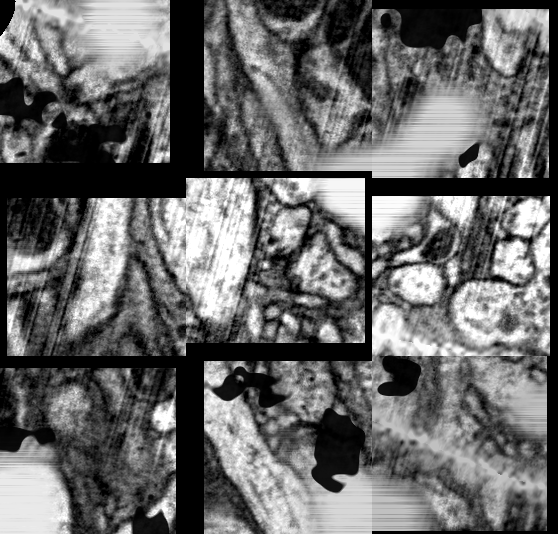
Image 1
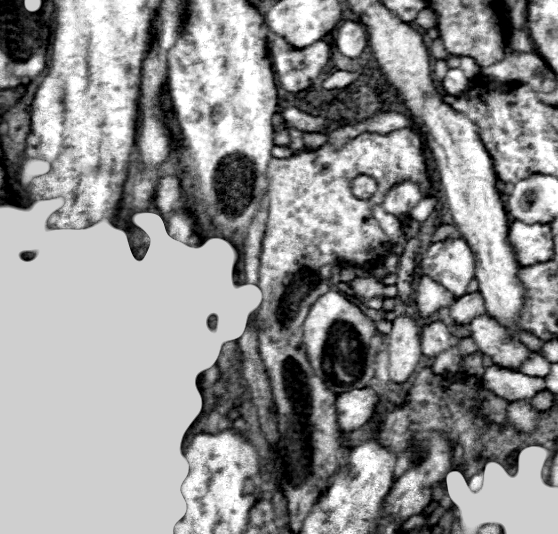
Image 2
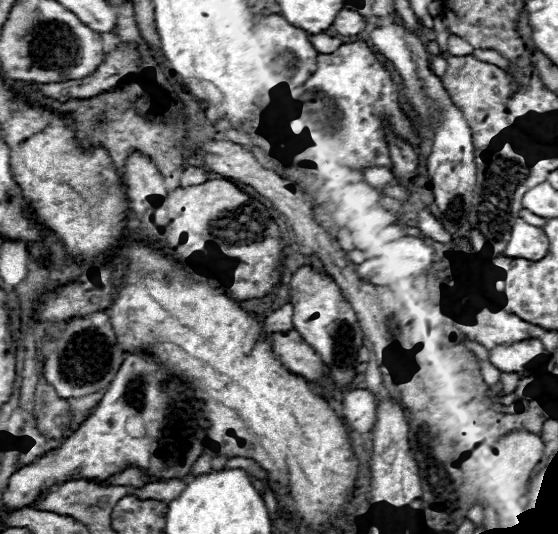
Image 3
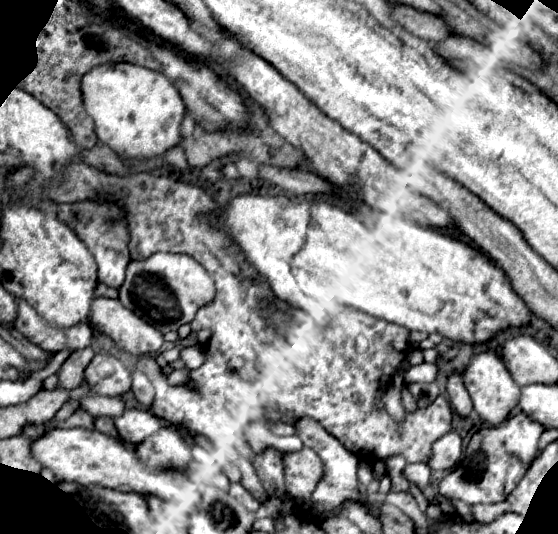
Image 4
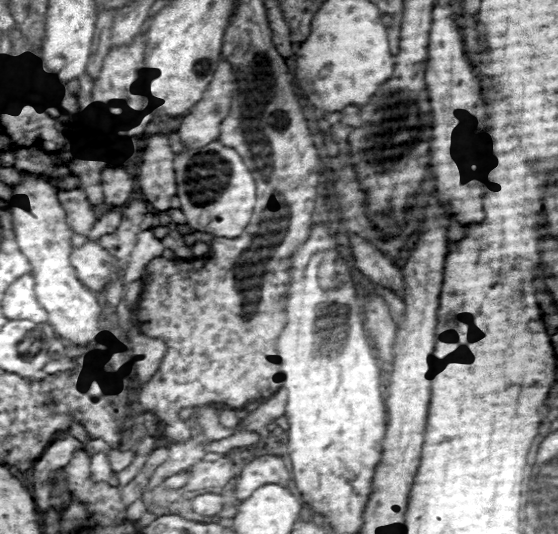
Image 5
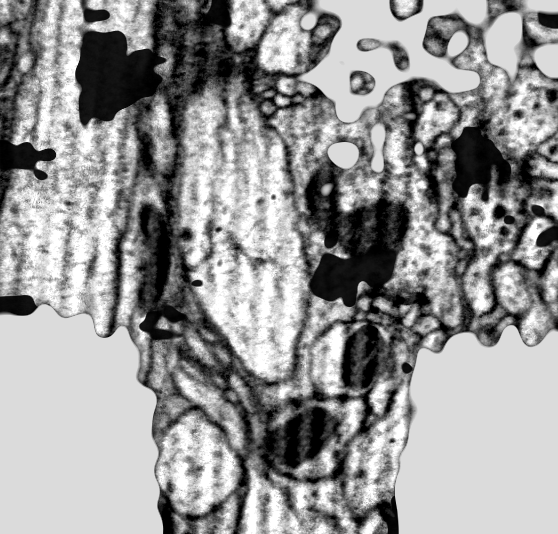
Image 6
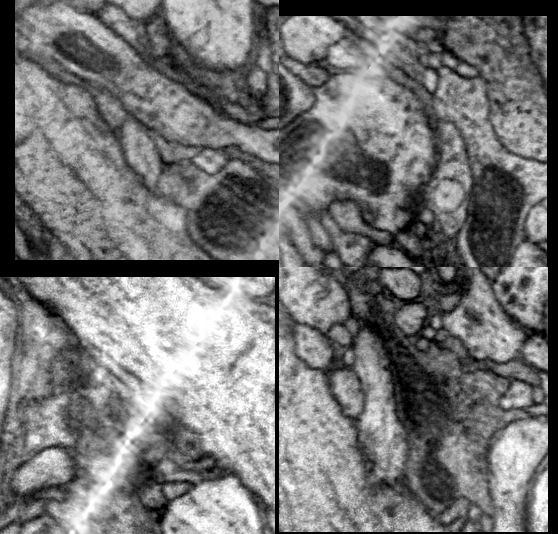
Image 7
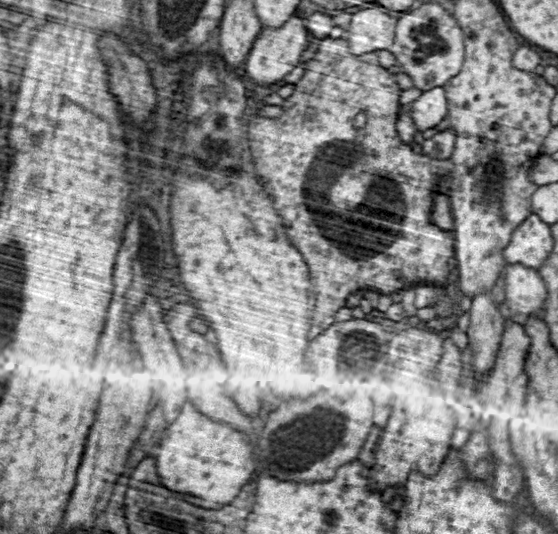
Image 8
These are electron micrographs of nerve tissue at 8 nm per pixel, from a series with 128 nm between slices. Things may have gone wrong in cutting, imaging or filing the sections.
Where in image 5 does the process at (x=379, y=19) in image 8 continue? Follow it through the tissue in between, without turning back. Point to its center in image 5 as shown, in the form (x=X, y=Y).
(x=207, y=504)

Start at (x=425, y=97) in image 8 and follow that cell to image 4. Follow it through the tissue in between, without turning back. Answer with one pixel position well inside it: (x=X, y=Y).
(x=338, y=483)

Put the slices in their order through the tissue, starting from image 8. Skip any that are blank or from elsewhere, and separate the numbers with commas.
8, 6, 4, 5, 2, 1, 3, 7

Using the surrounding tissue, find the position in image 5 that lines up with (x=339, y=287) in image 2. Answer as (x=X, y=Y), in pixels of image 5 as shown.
(x=218, y=249)

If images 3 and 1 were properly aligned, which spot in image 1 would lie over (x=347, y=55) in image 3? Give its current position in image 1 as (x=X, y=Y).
(x=338, y=227)

